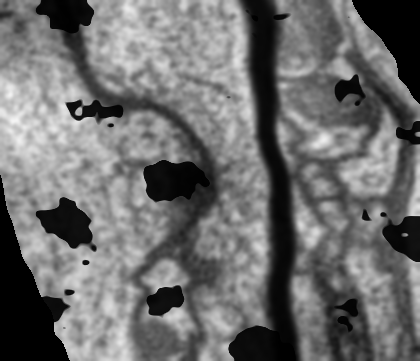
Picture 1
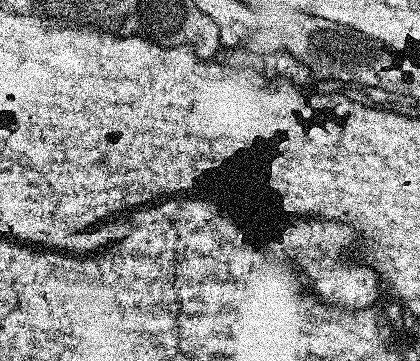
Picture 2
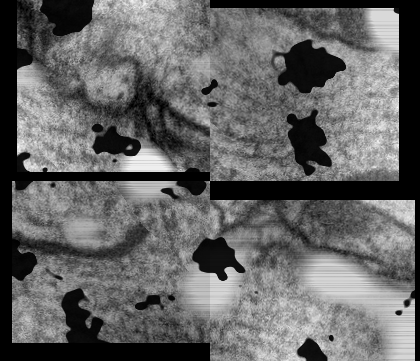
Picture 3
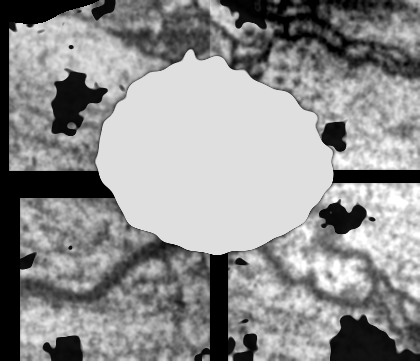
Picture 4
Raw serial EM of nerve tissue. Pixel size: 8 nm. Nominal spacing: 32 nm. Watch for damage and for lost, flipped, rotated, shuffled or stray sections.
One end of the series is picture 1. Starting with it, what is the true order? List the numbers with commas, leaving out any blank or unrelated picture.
1, 4, 3, 2

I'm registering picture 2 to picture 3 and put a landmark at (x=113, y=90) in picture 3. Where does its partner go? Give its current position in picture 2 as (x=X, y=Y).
(x=349, y=292)

